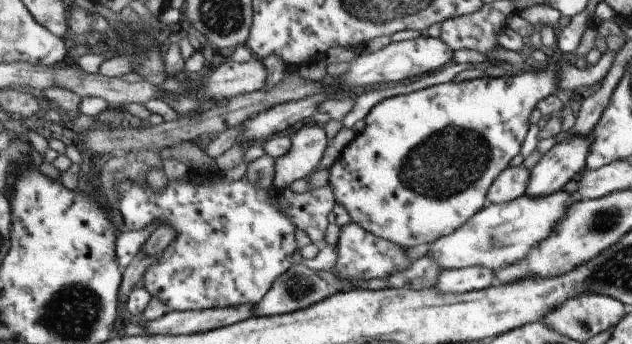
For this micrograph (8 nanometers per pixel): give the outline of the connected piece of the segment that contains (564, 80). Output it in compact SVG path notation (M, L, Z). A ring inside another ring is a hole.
M607 50L601 57L597 64L585 69L579 69L575 65L569 65L569 62L563 59L559 63L560 80L558 87L561 90L577 89L586 85L595 85L597 81L602 81L611 68L612 62L616 58L615 51Z

